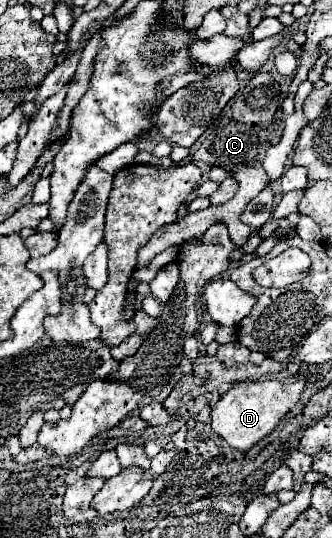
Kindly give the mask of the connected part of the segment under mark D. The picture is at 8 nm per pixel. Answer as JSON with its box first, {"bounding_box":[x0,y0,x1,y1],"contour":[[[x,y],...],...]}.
{"bounding_box":[212,378,304,452],"contour":[[[304,378],[294,382],[278,382],[278,380],[256,380],[256,382],[234,382],[228,392],[220,396],[216,406],[212,408],[212,424],[216,424],[216,434],[220,434],[232,448],[246,452],[266,434],[270,434],[278,420],[288,414],[294,404],[300,400],[304,390]]]}

